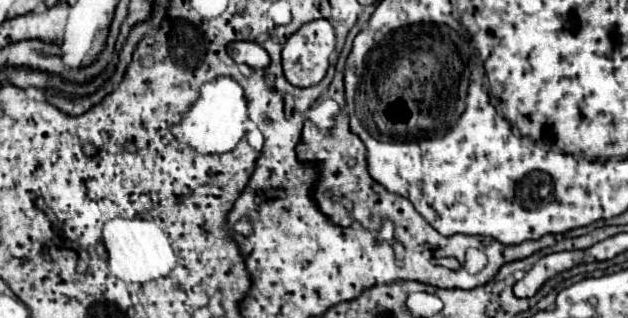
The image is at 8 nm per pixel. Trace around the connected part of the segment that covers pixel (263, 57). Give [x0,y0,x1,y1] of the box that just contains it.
[228,41,270,69]

